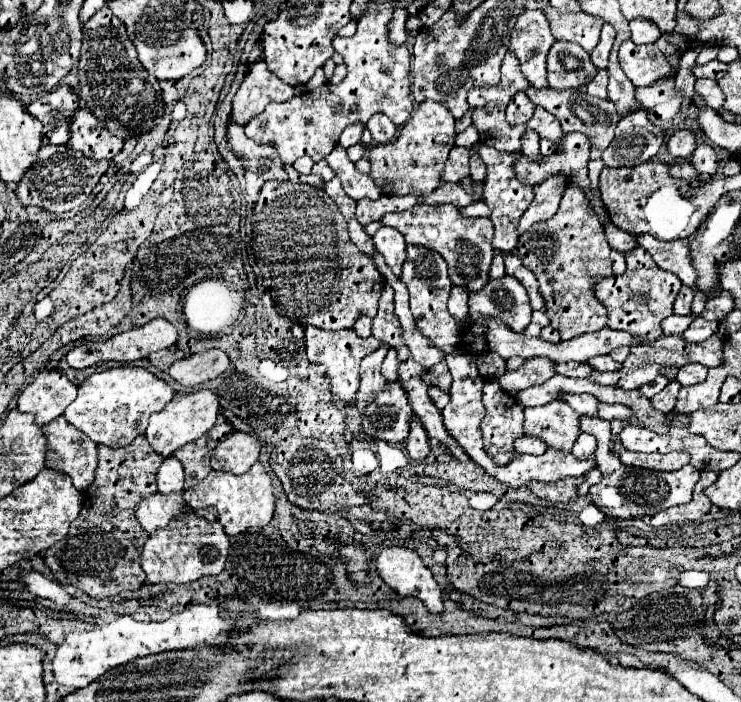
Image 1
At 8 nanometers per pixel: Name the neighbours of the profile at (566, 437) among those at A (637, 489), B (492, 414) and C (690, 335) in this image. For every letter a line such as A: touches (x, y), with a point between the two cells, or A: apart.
A: touches (580, 427)
B: touches (523, 421)
C: apart

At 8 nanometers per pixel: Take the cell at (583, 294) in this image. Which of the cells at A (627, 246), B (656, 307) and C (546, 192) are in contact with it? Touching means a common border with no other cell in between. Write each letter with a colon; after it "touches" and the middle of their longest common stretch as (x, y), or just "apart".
A: touches (605, 238)
B: touches (601, 301)
C: touches (551, 216)

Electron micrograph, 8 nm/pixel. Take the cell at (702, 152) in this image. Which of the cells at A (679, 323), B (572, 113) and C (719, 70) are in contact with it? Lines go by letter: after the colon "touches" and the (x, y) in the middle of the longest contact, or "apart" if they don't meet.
A: apart
B: apart
C: apart

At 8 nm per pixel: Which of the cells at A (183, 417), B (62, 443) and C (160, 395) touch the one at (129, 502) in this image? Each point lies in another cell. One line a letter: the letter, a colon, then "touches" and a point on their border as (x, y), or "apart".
A: touches (152, 447)
B: touches (94, 471)
C: touches (120, 447)

